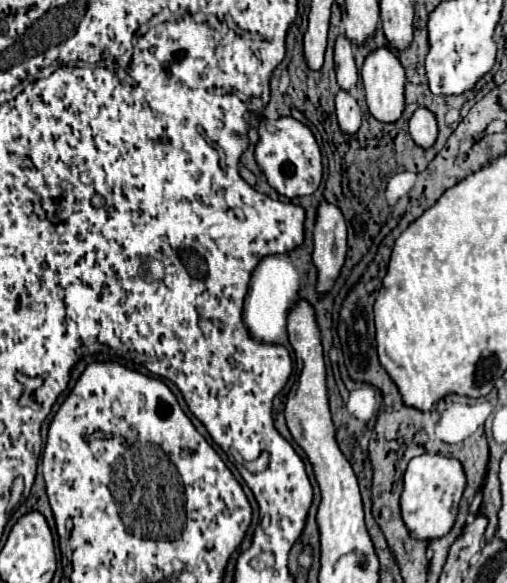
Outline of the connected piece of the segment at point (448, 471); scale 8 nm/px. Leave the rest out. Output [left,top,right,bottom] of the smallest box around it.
[400,455,466,541]

